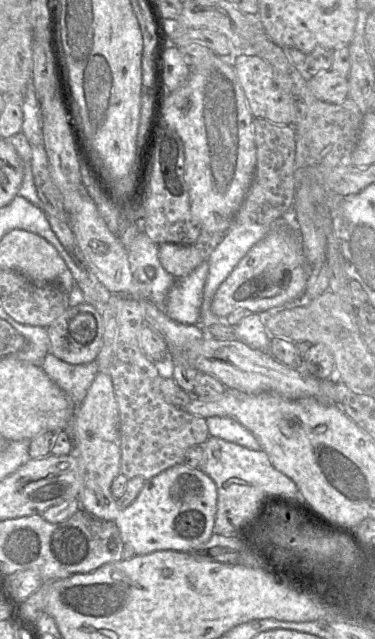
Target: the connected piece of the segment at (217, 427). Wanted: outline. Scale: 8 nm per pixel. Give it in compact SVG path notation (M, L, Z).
M213 416L206 418L206 424L211 437L233 442L253 451L261 450L255 436L233 418Z

